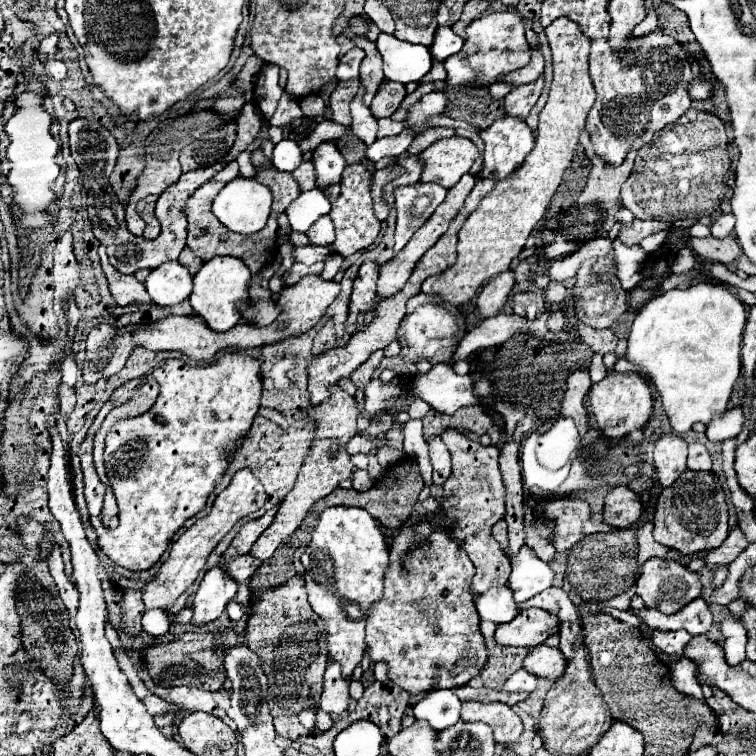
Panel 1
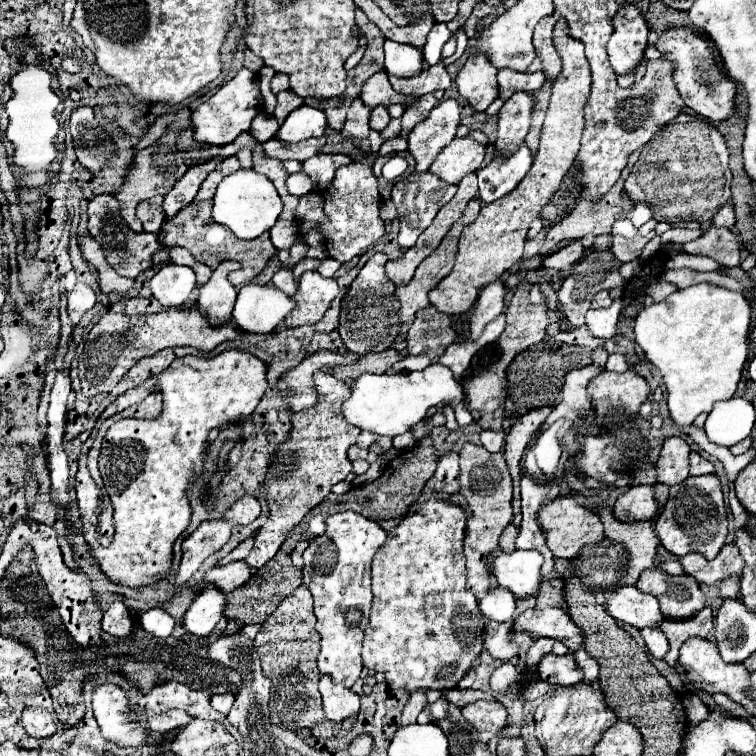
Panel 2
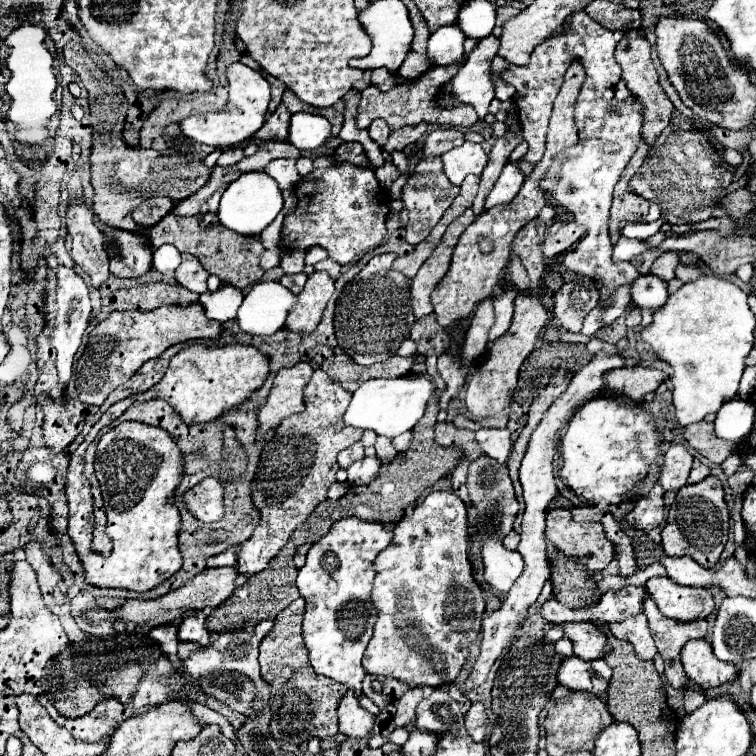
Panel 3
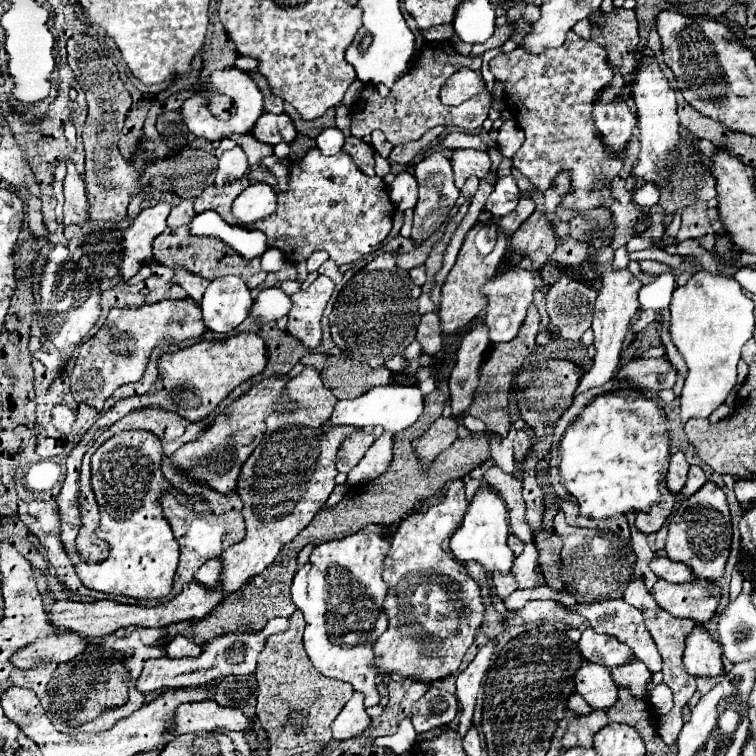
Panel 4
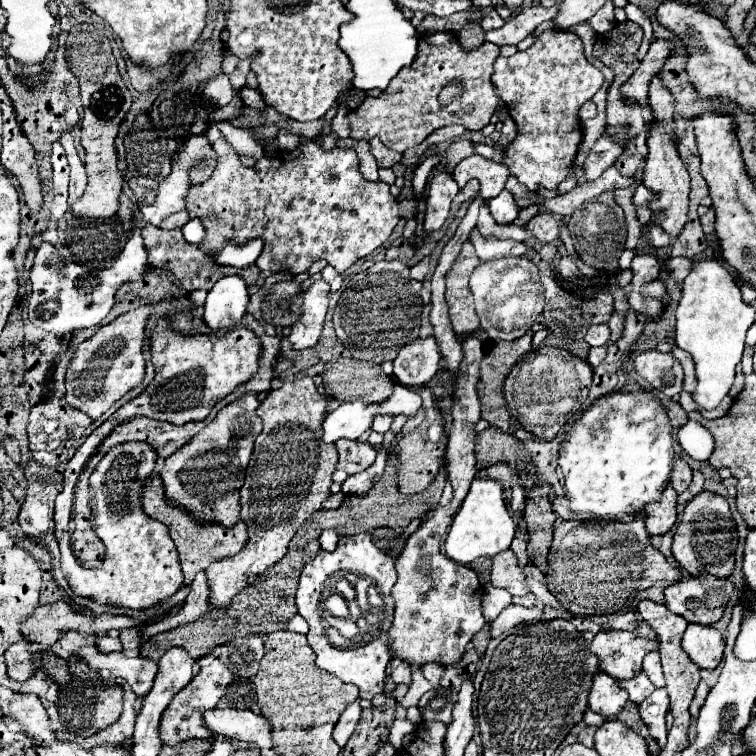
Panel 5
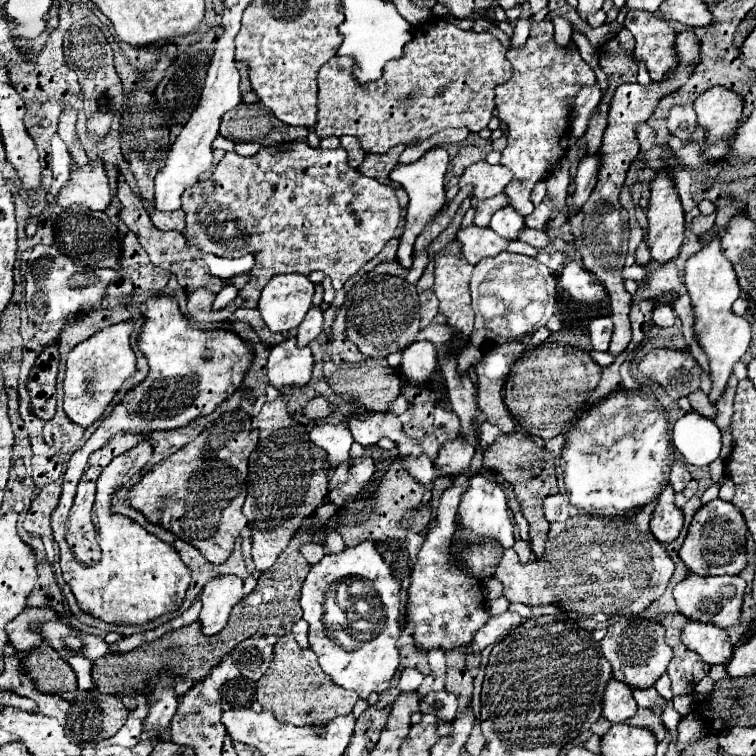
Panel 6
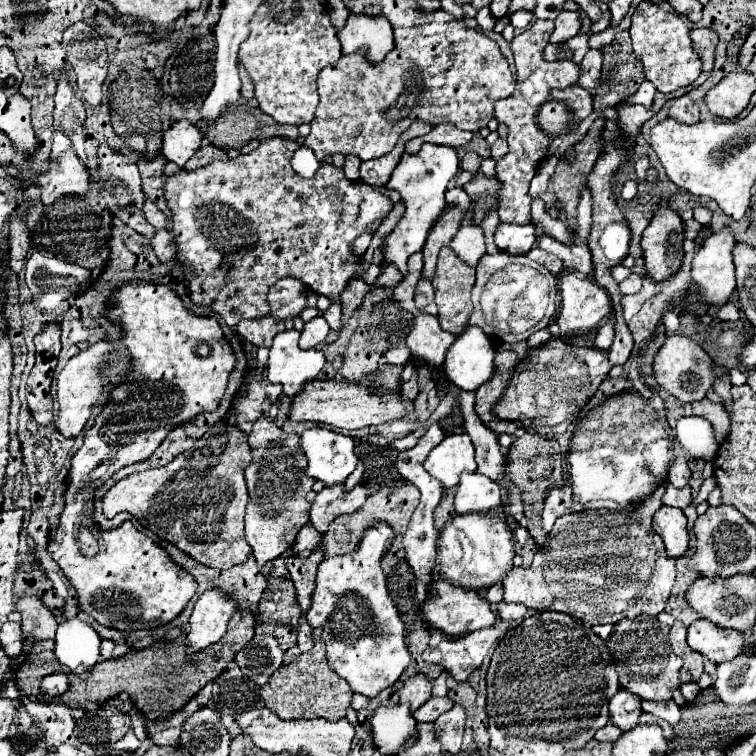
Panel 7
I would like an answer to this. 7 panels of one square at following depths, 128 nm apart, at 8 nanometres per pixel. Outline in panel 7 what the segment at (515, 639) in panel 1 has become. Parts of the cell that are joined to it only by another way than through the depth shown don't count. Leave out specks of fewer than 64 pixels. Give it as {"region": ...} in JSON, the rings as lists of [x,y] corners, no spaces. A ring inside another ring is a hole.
{"region":[[[638,616],[634,620],[622,618],[614,624],[614,632],[606,640],[606,646],[616,664],[620,686],[644,700],[670,700],[670,688],[680,688],[676,680],[680,670],[680,656],[676,656],[668,644],[670,626],[660,624],[652,616]]]}

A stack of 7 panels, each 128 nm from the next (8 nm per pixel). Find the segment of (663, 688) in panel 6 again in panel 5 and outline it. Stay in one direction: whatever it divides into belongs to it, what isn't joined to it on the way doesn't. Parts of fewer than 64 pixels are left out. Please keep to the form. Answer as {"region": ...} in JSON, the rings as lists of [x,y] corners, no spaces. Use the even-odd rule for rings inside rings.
{"region":[[[656,648],[646,654],[646,658],[644,658],[644,672],[648,674],[648,678],[650,678],[650,682],[654,686],[664,686],[664,676],[662,676],[662,666],[660,666],[660,654],[658,654]]]}

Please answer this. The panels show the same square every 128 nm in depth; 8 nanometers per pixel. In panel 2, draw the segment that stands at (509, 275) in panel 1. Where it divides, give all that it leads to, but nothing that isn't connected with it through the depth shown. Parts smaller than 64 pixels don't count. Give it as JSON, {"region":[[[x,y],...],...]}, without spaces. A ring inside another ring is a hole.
{"region":[[[496,280],[492,284],[488,284],[478,300],[476,300],[476,308],[474,314],[470,318],[470,338],[480,336],[480,330],[484,330],[484,326],[488,322],[492,322],[496,316],[502,314],[504,310],[504,294],[506,294],[506,286],[502,280]]]}

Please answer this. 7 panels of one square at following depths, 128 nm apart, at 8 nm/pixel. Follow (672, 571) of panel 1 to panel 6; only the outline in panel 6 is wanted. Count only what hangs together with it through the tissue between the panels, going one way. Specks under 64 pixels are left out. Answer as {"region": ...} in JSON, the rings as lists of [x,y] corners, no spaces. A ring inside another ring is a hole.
{"region":[[[688,574],[680,584],[674,586],[674,600],[678,604],[680,614],[688,620],[696,622],[710,622],[720,628],[728,628],[738,622],[738,614],[742,608],[746,582],[738,576],[698,576]]]}

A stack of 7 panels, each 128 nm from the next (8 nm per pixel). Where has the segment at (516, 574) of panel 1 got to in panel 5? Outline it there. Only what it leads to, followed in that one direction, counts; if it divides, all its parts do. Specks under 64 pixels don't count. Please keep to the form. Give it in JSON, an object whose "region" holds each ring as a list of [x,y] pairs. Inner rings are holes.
{"region":[[[476,478],[470,486],[470,492],[466,500],[462,502],[448,538],[446,538],[446,554],[458,562],[458,564],[470,564],[476,558],[494,558],[500,552],[510,548],[510,542],[516,532],[516,522],[510,516],[504,496],[502,496],[502,486],[490,478]]]}

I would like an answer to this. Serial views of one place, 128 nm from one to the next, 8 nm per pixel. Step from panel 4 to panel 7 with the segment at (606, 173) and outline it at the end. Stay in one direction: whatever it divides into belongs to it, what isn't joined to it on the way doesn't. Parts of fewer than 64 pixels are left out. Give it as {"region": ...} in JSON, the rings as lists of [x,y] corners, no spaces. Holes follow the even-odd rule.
{"region":[[[536,18],[522,34],[514,36],[512,40],[512,52],[516,62],[516,90],[508,96],[496,102],[494,116],[498,122],[504,122],[508,126],[508,154],[502,156],[496,164],[496,174],[502,180],[500,188],[500,220],[512,222],[512,224],[528,224],[530,222],[530,194],[528,186],[530,180],[536,174],[536,166],[540,166],[548,158],[548,148],[552,142],[552,136],[544,134],[540,124],[536,122],[536,114],[542,108],[544,102],[548,102],[552,88],[568,88],[574,86],[580,78],[580,66],[572,60],[558,60],[558,62],[546,62],[544,60],[544,48],[550,42],[550,34],[554,30],[552,20],[540,20]]]}

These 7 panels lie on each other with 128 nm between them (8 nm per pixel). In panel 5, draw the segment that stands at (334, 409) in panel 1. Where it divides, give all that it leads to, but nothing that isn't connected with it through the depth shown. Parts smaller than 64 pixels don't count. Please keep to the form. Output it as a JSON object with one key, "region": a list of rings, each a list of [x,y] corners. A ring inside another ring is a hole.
{"region":[[[310,376],[286,380],[280,388],[270,390],[264,402],[258,408],[260,418],[264,422],[264,430],[256,438],[254,452],[250,464],[246,468],[244,486],[240,488],[240,518],[248,526],[248,544],[242,552],[234,556],[226,556],[218,562],[212,562],[206,570],[208,584],[210,584],[210,604],[226,608],[230,600],[248,586],[248,576],[262,574],[270,564],[278,562],[288,548],[288,542],[296,534],[296,530],[312,516],[312,512],[322,508],[322,502],[330,496],[332,486],[332,472],[338,462],[338,452],[334,444],[326,444],[322,440],[322,422],[328,412],[328,400],[318,392]]]}

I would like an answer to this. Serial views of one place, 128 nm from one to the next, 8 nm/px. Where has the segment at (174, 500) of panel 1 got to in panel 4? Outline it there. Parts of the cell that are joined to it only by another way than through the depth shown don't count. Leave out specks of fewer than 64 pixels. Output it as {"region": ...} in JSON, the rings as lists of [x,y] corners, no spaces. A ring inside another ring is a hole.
{"region":[[[236,334],[228,340],[204,340],[174,354],[164,354],[158,360],[160,376],[154,388],[162,390],[162,408],[174,410],[188,420],[204,420],[236,386],[252,380],[264,368],[266,348],[262,338],[256,334]],[[148,430],[118,432],[92,454],[92,488],[100,506],[98,536],[110,544],[110,556],[104,562],[88,564],[76,552],[70,554],[86,588],[132,598],[162,598],[172,590],[180,546],[160,506],[160,494],[172,488],[160,466],[162,444]]]}

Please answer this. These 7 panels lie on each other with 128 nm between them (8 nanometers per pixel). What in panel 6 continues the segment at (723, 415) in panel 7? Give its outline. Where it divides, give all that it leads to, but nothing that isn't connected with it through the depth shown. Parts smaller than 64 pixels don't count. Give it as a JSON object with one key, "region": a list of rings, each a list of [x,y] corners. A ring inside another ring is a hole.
{"region":[[[702,390],[692,392],[692,394],[688,396],[688,400],[690,400],[692,408],[694,408],[698,414],[702,414],[702,416],[706,416],[706,418],[714,418],[714,416],[716,416],[716,408],[710,404],[708,396],[706,396]]]}

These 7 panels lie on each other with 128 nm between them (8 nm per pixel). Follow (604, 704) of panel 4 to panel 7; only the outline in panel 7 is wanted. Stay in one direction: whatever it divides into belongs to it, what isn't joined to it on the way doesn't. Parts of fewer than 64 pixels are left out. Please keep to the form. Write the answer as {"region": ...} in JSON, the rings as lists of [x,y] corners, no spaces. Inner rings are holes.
{"region":[[[620,688],[620,690],[612,696],[612,700],[610,700],[610,704],[608,704],[608,708],[610,708],[610,722],[612,722],[614,726],[618,726],[620,730],[630,730],[630,728],[634,728],[634,726],[638,724],[638,716],[642,714],[640,702],[642,702],[640,698],[632,696],[628,690]]]}

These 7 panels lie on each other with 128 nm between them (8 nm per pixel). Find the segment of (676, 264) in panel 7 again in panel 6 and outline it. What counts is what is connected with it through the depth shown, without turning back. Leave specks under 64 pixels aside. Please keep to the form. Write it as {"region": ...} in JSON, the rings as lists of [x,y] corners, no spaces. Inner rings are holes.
{"region":[[[660,168],[656,178],[650,184],[650,202],[648,202],[646,216],[648,216],[648,246],[650,246],[652,260],[668,262],[670,258],[678,256],[680,246],[684,242],[684,230],[686,230],[684,210],[682,210],[682,202],[680,202],[680,196],[676,192],[674,180],[666,168]]]}

